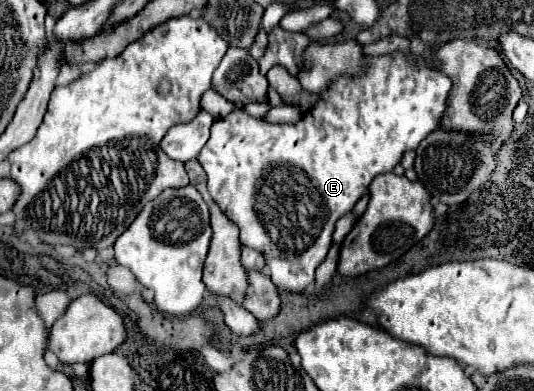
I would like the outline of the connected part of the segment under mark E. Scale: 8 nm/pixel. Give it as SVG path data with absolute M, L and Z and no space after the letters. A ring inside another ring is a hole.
M392 54L392 56L380 56L380 58L366 58L368 70L364 76L356 76L356 78L340 78L336 84L332 84L326 92L322 92L320 96L324 98L322 104L318 104L316 108L308 110L304 114L304 118L298 124L266 124L260 118L252 118L242 110L232 112L230 116L216 120L212 124L212 134L210 140L206 142L206 146L202 148L202 152L198 154L198 162L202 164L206 176L208 176L208 192L214 198L214 202L220 206L220 210L240 228L240 242L242 246L254 248L258 252L262 252L266 266L268 266L268 274L272 278L272 282L278 288L284 288L292 294L300 294L304 292L308 286L314 284L314 272L320 266L320 262L324 262L328 250L330 250L330 242L332 242L332 234L334 234L334 224L338 222L338 218L342 218L348 210L354 208L354 204L360 200L360 196L364 194L364 190L368 188L368 184L382 172L392 172L392 168L400 162L402 154L406 150L414 150L432 130L438 128L438 118L442 116L444 108L446 108L446 96L450 92L450 78L442 72L436 72L432 68L426 66L412 66L410 62L406 62L404 54Z

